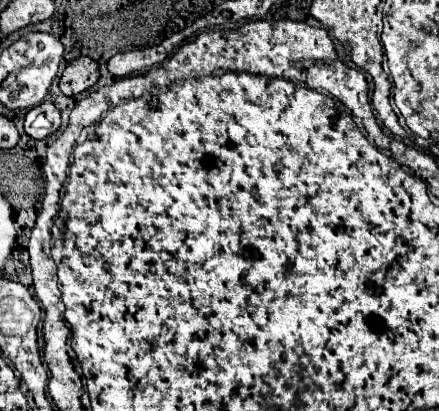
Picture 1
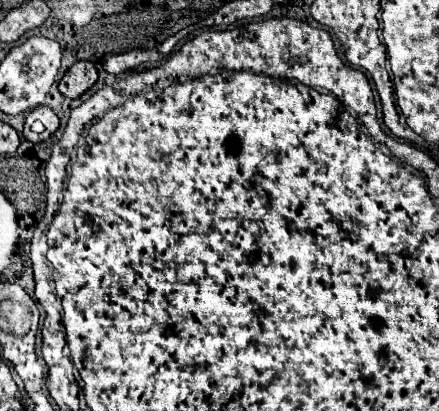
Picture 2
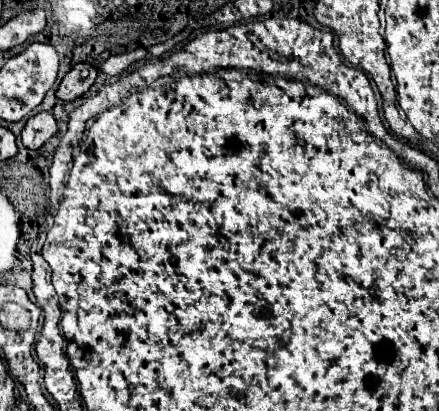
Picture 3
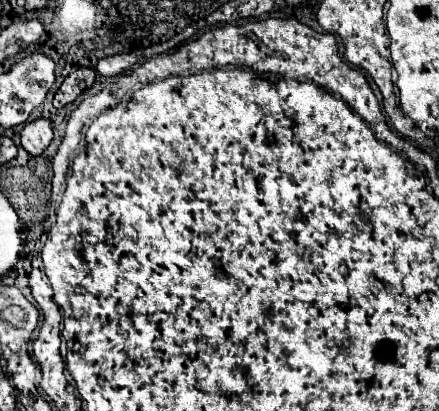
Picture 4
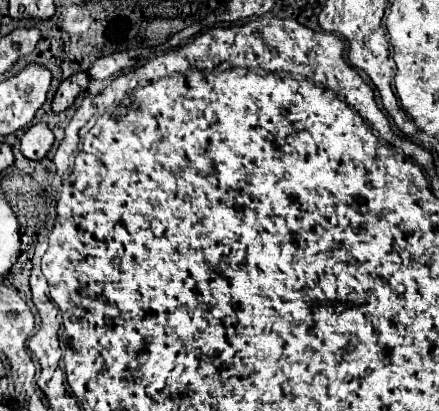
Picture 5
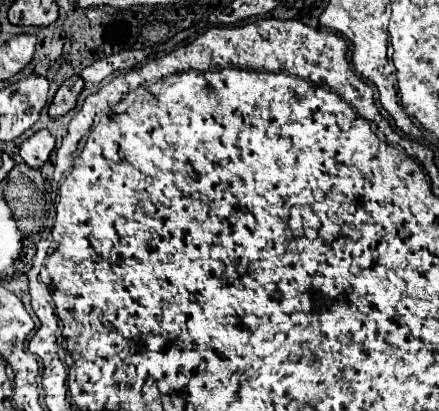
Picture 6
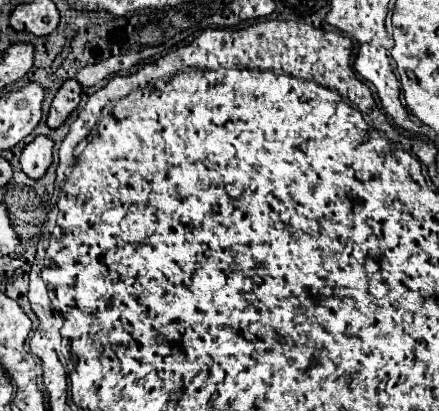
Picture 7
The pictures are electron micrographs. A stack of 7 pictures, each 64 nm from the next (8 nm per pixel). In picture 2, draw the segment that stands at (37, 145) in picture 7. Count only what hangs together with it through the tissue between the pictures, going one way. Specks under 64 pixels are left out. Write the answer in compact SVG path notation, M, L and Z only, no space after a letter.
M38 106L38 108L34 108L34 110L28 114L28 118L26 118L24 136L26 136L30 142L38 144L38 142L50 138L52 132L58 130L58 126L60 126L60 120L58 120L58 116L54 114L54 110L48 108L48 106Z

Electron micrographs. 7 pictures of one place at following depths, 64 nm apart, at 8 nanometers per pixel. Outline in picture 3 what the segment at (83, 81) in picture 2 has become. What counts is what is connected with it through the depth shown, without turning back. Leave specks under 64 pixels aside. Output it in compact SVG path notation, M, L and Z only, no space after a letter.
M86 62L76 64L76 66L62 78L56 96L58 96L60 100L66 100L66 102L72 102L72 100L80 98L80 96L94 84L96 74L98 74L98 70L96 70L92 64L86 64Z

